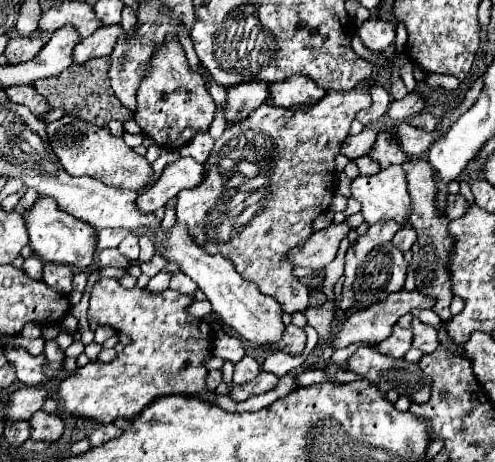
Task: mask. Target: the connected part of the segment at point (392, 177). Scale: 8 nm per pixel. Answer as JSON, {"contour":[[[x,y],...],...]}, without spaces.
{"contour":[[[388,166],[376,176],[358,176],[352,180],[352,196],[362,204],[362,216],[368,224],[396,220],[408,224],[410,196],[402,166]]]}

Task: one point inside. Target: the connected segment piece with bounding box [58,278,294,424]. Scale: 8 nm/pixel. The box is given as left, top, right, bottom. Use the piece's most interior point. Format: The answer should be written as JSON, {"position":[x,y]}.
{"position":[167,350]}

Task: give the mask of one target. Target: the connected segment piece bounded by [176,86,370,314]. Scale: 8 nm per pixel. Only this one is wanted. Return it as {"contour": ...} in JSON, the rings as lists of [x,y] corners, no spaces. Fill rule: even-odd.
{"contour":[[[370,86],[354,88],[348,92],[334,92],[330,90],[318,104],[304,108],[304,110],[292,110],[292,108],[276,108],[262,104],[258,110],[254,110],[246,120],[228,126],[224,134],[216,140],[214,150],[206,162],[206,178],[202,186],[196,186],[192,190],[182,190],[178,194],[178,204],[176,204],[176,214],[178,222],[186,224],[190,234],[196,238],[196,242],[210,254],[222,254],[224,258],[230,258],[232,264],[236,266],[238,274],[254,282],[262,294],[274,296],[286,314],[294,312],[304,312],[308,308],[308,286],[302,284],[292,276],[292,266],[286,262],[286,256],[292,248],[302,248],[306,238],[314,234],[314,220],[328,210],[332,198],[334,198],[334,158],[340,152],[340,144],[348,136],[350,124],[356,116],[356,112],[364,110],[370,106]],[[240,160],[248,160],[252,164],[260,166],[260,176],[266,178],[264,186],[256,186],[250,192],[246,188],[234,188],[228,186],[230,178],[236,172]],[[232,196],[242,196],[246,198],[244,210],[238,216],[226,216],[224,206],[228,202],[220,202],[222,198],[232,198]],[[218,216],[224,220],[234,220],[234,224],[220,224],[224,228],[218,228]],[[240,222],[246,222],[250,226],[246,228],[236,228]]]}

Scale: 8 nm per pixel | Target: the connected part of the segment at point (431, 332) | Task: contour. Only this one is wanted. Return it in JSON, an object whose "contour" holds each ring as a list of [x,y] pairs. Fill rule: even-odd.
{"contour":[[[414,318],[412,332],[414,332],[414,342],[412,342],[414,348],[422,350],[424,354],[432,354],[438,348],[438,332],[432,326]]]}

